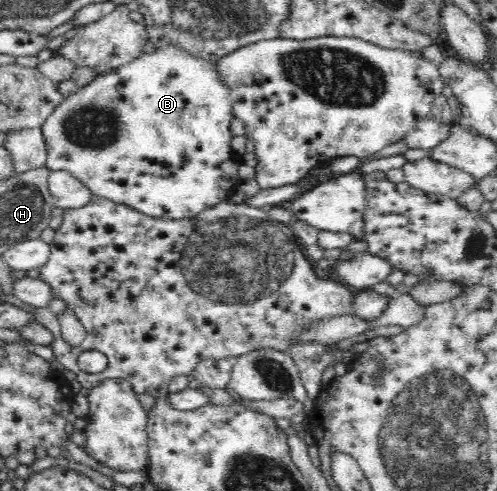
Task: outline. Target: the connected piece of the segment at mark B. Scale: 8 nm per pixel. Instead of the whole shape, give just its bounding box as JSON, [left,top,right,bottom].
[40,44,242,220]

